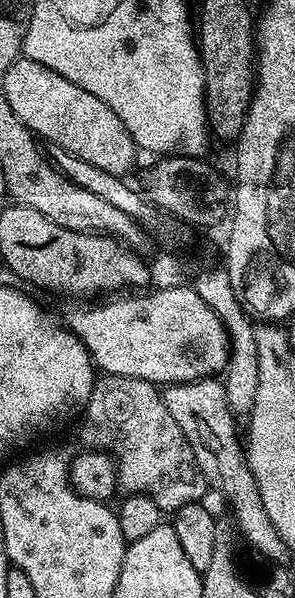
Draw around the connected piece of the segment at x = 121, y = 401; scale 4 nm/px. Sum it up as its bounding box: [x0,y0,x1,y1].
[82,374,208,513]

